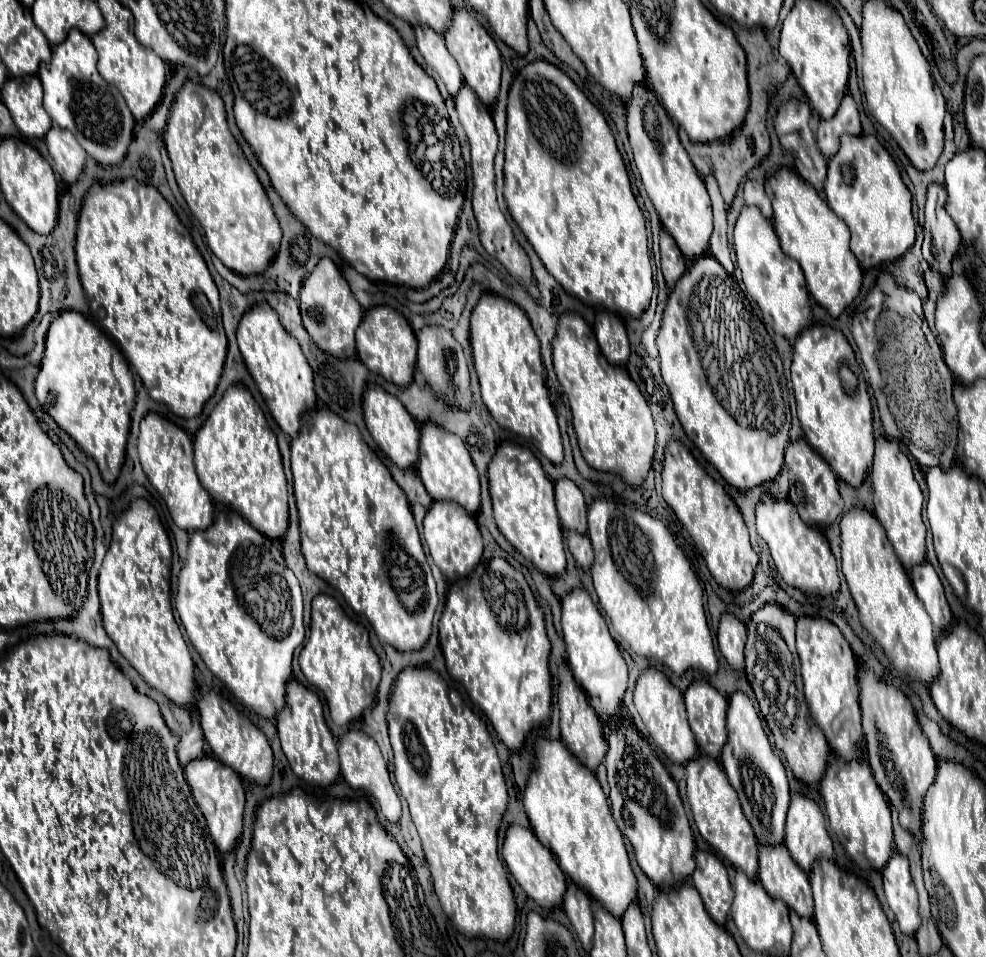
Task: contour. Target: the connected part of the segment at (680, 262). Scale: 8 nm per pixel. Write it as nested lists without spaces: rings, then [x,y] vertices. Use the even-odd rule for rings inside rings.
[[[660,230],[660,256],[662,256],[662,274],[670,288],[676,286],[676,282],[686,272],[686,258],[682,256],[680,248],[676,246],[674,238],[668,236],[666,230]]]

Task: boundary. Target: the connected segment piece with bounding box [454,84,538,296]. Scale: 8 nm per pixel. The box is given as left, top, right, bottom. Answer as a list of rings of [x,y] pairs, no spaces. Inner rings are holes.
[[[464,84],[460,88],[460,92],[454,98],[454,106],[456,112],[460,116],[460,122],[464,126],[464,132],[468,136],[470,142],[470,150],[472,150],[472,170],[474,170],[474,194],[472,194],[472,206],[474,206],[474,216],[478,220],[480,226],[480,242],[484,244],[486,252],[490,256],[494,256],[498,262],[502,262],[506,266],[506,270],[516,278],[522,280],[522,284],[536,296],[536,286],[532,280],[532,268],[530,268],[530,260],[526,256],[526,252],[518,246],[518,242],[512,236],[512,230],[504,218],[504,214],[498,208],[496,202],[496,192],[494,192],[494,156],[498,150],[498,134],[492,122],[492,114],[490,108],[486,104],[480,102],[480,98],[476,96],[476,92],[472,92],[472,88],[468,88],[468,84]]]

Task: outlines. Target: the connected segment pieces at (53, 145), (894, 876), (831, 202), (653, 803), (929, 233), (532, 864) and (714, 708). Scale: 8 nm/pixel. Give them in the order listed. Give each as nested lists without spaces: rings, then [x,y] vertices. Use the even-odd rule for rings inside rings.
[[[52,126],[50,132],[46,134],[46,144],[48,144],[48,152],[54,160],[54,170],[68,184],[76,182],[86,164],[88,154],[78,144],[78,140],[72,136],[72,132],[68,132],[60,126]]]
[[[892,852],[886,868],[882,870],[884,876],[884,892],[888,906],[892,908],[900,928],[904,934],[916,934],[920,926],[918,916],[918,892],[912,882],[910,862],[900,852]]]
[[[844,136],[840,150],[828,162],[828,178],[824,182],[828,206],[848,224],[852,240],[850,248],[862,268],[896,260],[914,244],[912,194],[888,150],[874,138]]]
[[[620,718],[614,720],[614,724],[608,726],[610,734],[606,736],[608,752],[606,752],[606,768],[608,768],[608,784],[610,784],[610,802],[614,820],[620,828],[620,832],[630,840],[636,860],[644,874],[656,884],[656,886],[678,886],[680,882],[686,882],[688,876],[694,872],[694,838],[690,822],[684,814],[684,806],[678,794],[678,786],[672,780],[670,772],[664,768],[664,764],[658,760],[654,750],[650,748],[648,740],[640,734],[640,730],[632,722],[622,722]]]
[[[930,184],[926,198],[926,222],[922,254],[932,270],[950,276],[950,262],[960,248],[960,232],[946,212],[946,190],[942,184]]]
[[[512,824],[504,838],[502,856],[514,876],[514,880],[522,886],[522,890],[542,908],[552,908],[562,902],[562,896],[566,892],[566,874],[560,870],[554,854],[540,844],[536,834],[530,828]]]
[[[694,680],[688,690],[684,692],[684,700],[686,700],[686,708],[688,708],[688,720],[690,720],[690,728],[696,736],[696,742],[700,746],[700,752],[720,760],[720,752],[722,746],[726,744],[726,710],[728,710],[728,700],[726,696],[722,696],[710,682],[706,680]]]

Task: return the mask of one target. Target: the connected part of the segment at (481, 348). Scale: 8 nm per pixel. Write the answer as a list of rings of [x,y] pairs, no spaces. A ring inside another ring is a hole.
[[[484,292],[472,310],[470,318],[470,346],[474,354],[476,374],[480,378],[482,400],[492,412],[494,420],[518,436],[530,440],[550,462],[562,462],[562,438],[556,412],[550,404],[544,364],[540,356],[540,342],[524,314],[524,310],[492,292]]]

